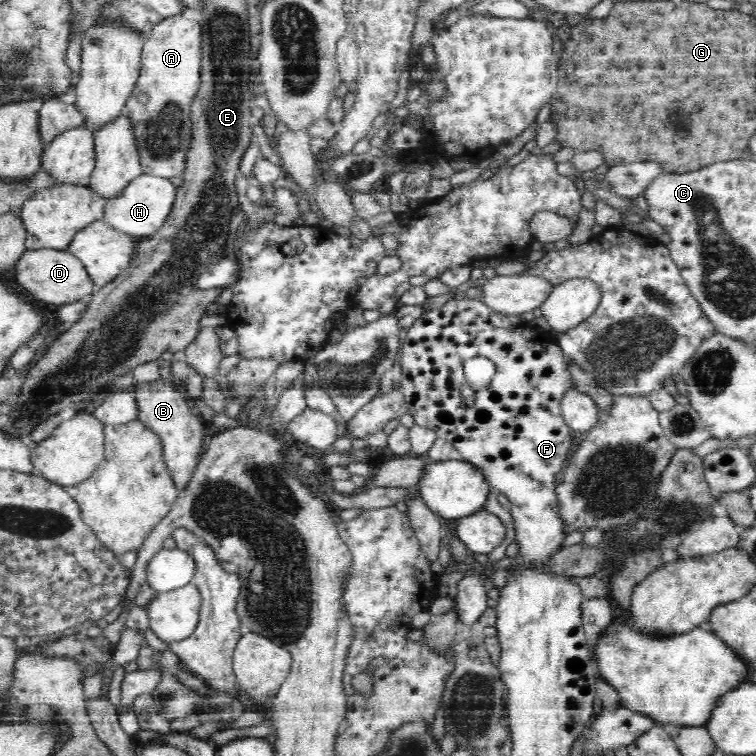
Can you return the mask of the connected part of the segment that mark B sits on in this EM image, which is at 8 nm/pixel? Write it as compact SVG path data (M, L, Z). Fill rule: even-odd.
M165 380L164 382L143 382L138 383L133 389L135 391L136 419L160 439L164 464L176 485L176 491L180 494L187 490L193 479L213 429L190 410L186 398L174 388L173 383L166 384Z

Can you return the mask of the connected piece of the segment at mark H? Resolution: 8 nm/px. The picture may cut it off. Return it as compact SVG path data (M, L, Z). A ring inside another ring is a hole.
M143 173L128 181L124 188L114 196L104 197L104 214L102 220L117 231L122 231L135 239L140 236L152 235L164 218L168 216L174 200L177 187L169 178L162 176L148 175Z

